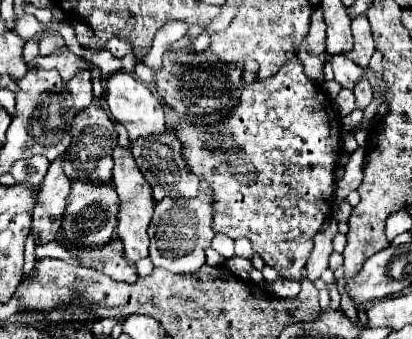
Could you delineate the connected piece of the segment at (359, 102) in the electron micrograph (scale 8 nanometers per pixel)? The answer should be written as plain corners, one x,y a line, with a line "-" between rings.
363,76
363,80
353,88
353,94
355,94
355,106
357,106
357,108
365,110
365,108
371,104
373,92
371,92
371,86
369,86
367,76

